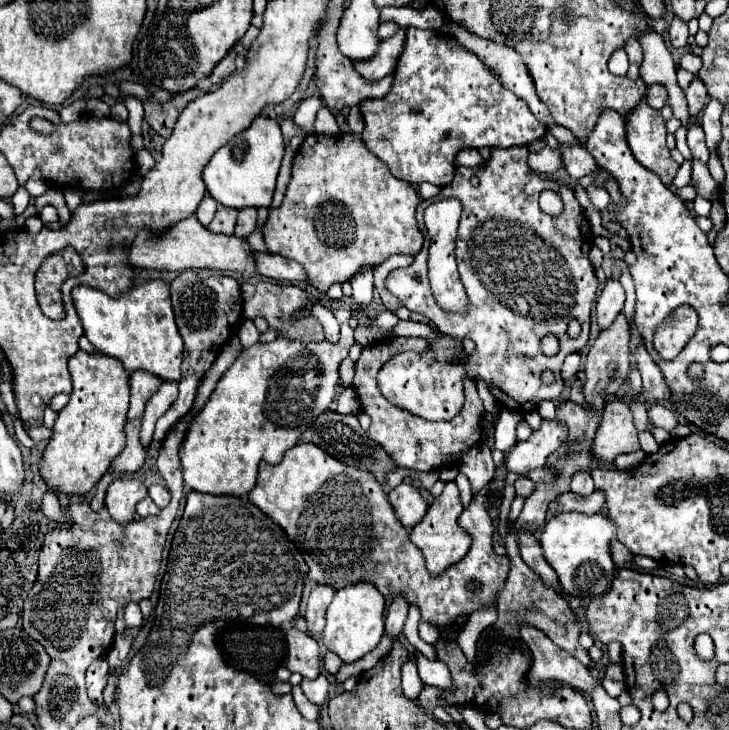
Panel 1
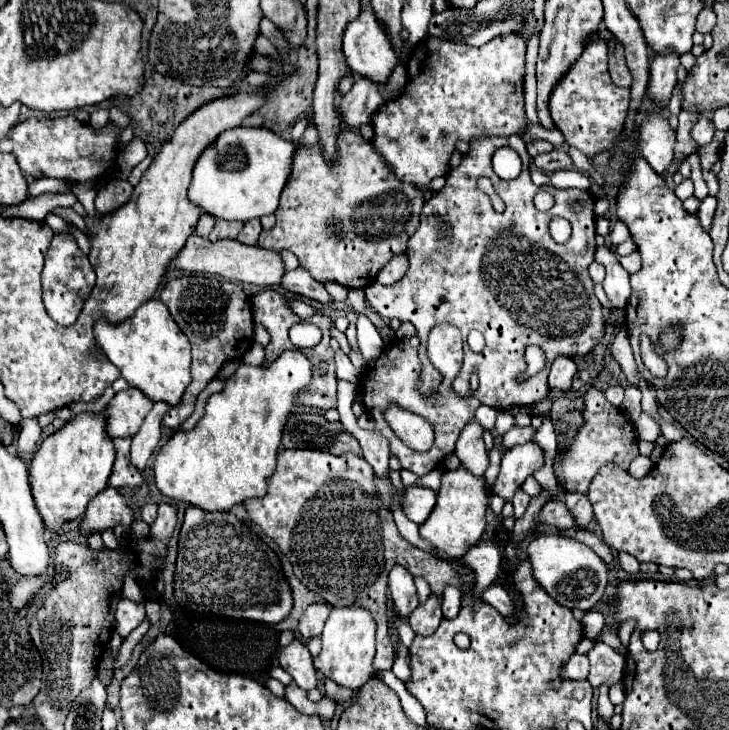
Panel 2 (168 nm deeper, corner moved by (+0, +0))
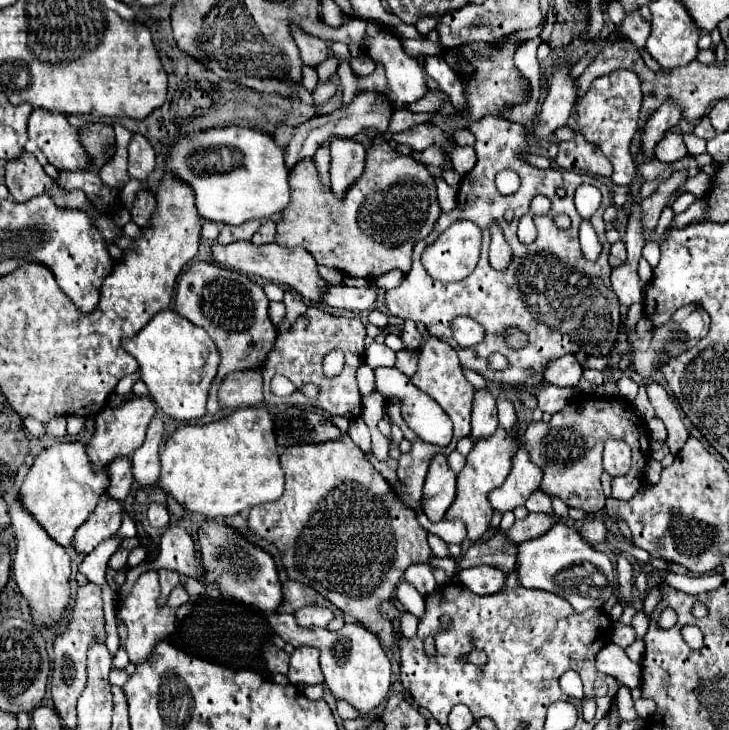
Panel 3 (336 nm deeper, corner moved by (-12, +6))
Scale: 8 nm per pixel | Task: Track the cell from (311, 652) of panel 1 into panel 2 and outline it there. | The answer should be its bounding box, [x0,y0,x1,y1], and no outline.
[278,640,316,690]

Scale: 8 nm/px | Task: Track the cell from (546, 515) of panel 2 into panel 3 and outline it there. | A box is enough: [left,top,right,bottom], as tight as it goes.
[506,514,562,544]

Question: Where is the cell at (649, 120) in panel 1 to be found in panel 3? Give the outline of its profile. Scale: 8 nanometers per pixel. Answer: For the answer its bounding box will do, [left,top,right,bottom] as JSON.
[656,132,688,162]

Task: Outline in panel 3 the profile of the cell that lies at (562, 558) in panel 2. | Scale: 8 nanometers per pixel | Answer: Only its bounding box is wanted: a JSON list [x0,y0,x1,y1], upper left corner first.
[516,522,616,612]

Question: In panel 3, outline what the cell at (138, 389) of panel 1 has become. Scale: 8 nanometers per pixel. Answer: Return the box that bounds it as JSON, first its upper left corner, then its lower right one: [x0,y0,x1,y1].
[88,396,158,470]

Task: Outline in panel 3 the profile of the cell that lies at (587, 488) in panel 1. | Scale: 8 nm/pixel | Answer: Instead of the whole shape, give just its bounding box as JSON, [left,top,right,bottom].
[580,514,608,544]

